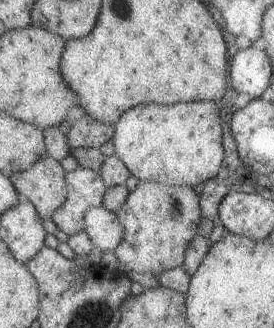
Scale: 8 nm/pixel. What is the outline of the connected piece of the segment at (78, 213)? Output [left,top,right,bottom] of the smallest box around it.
[51,166,106,236]

